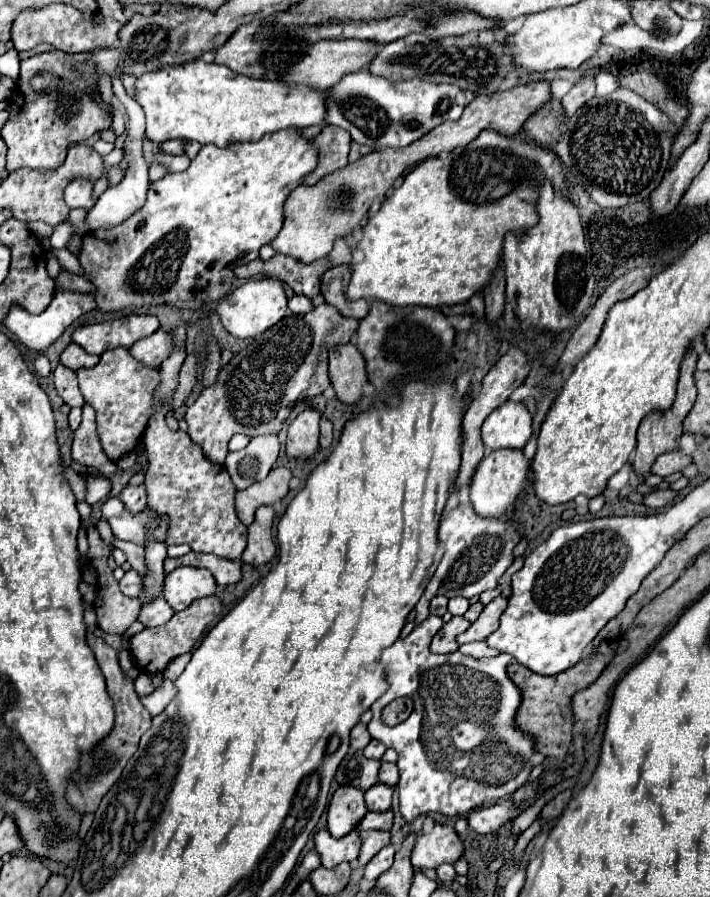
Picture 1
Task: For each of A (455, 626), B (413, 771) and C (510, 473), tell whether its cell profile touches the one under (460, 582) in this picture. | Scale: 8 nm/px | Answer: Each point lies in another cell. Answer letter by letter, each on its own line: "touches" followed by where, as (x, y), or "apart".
A: apart
B: touches (423, 620)
C: touches (487, 517)

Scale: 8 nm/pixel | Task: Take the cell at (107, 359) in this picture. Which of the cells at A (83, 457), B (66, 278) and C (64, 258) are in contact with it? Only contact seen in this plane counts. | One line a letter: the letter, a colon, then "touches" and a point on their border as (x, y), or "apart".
A: touches (98, 433)
B: apart
C: apart

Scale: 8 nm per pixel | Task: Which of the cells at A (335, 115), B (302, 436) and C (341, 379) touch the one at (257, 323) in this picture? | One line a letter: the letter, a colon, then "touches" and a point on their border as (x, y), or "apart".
A: apart
B: apart
C: apart

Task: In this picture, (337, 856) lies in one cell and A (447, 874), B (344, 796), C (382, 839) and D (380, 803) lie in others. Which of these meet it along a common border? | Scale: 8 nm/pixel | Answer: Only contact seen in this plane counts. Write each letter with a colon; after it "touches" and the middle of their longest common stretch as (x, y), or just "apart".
A: apart
B: touches (339, 838)
C: touches (360, 847)
D: apart

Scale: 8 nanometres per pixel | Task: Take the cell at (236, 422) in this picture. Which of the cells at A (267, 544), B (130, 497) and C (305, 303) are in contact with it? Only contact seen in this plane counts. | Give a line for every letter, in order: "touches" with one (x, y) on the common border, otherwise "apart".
A: apart
B: apart
C: touches (301, 313)

